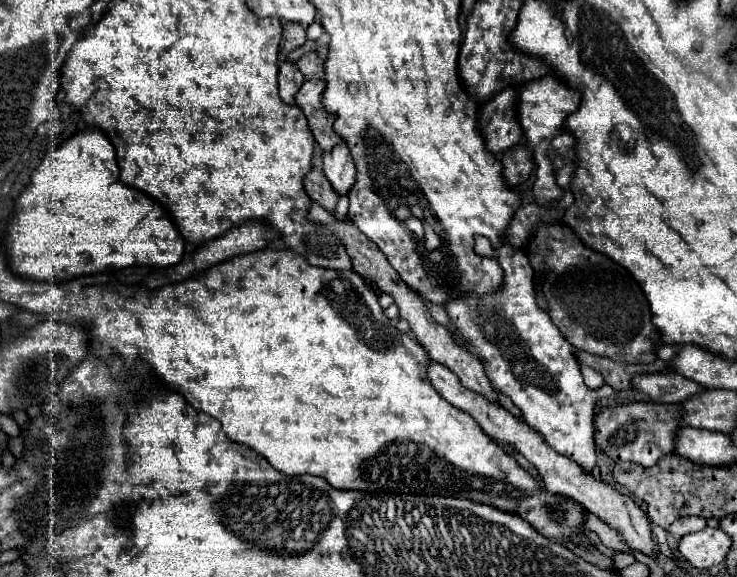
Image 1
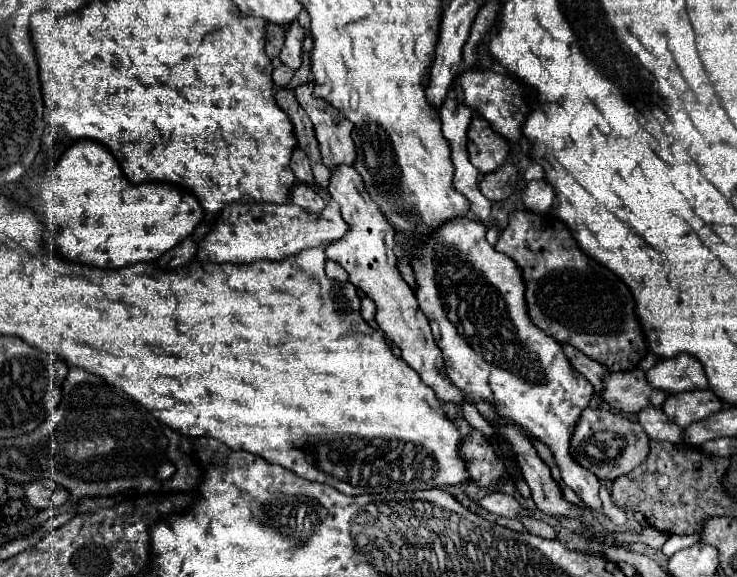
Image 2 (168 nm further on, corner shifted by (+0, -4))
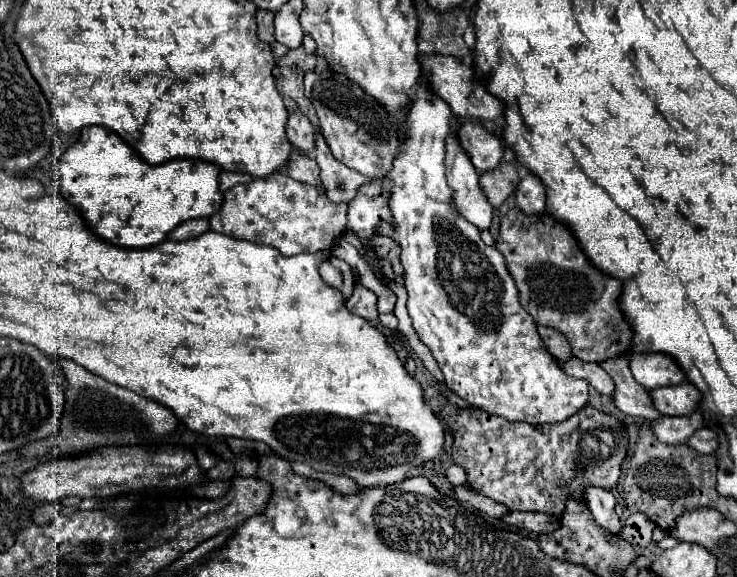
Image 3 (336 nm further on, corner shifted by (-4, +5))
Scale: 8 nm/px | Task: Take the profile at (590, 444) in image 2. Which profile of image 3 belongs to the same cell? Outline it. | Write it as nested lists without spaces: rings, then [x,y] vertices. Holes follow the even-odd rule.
[[[445,404],[441,410],[443,420],[453,430],[453,462],[467,470],[469,486],[483,496],[493,498],[495,502],[505,504],[511,510],[529,510],[543,512],[559,518],[565,506],[567,496],[575,496],[583,500],[581,486],[597,484],[603,488],[611,488],[621,476],[621,464],[629,450],[629,434],[625,424],[617,416],[609,416],[585,404],[577,414],[569,416],[557,424],[527,424],[527,422],[509,422],[505,418],[497,418],[495,414],[487,414],[479,408],[461,410],[455,404]]]

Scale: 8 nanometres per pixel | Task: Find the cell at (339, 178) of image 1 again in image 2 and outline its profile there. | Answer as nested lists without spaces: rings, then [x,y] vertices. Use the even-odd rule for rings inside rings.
[[[343,165],[333,171],[333,177],[327,189],[333,201],[339,203],[341,215],[345,223],[349,225],[349,231],[339,241],[331,243],[325,249],[327,257],[341,263],[345,271],[349,273],[349,281],[375,301],[375,307],[377,307],[375,321],[379,329],[401,349],[403,361],[417,371],[421,381],[429,385],[441,401],[451,401],[451,403],[465,401],[463,391],[459,391],[447,379],[443,371],[443,357],[439,355],[439,347],[431,339],[431,329],[427,327],[427,317],[423,315],[423,311],[419,311],[419,303],[415,299],[413,289],[403,281],[397,269],[397,255],[393,253],[395,229],[383,215],[383,211],[379,211],[375,201],[367,195],[363,179],[353,167]]]

